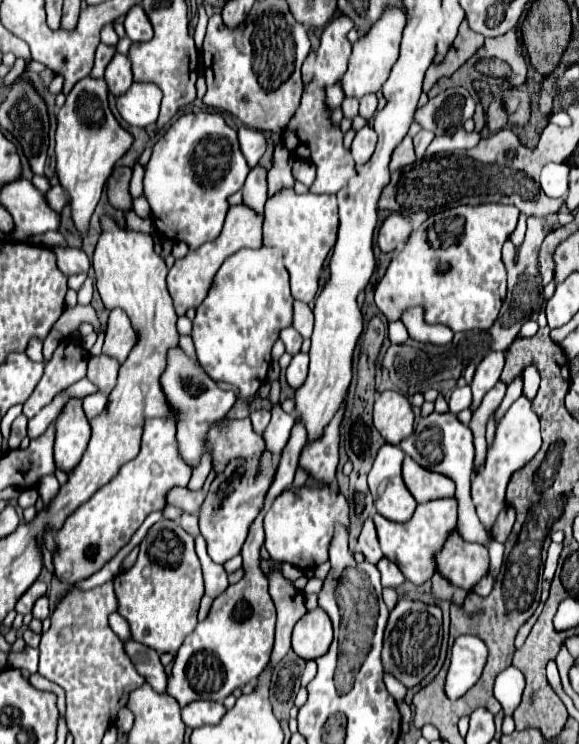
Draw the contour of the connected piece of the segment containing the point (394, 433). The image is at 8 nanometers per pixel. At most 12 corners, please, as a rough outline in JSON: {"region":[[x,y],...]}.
{"region":[[381,392],[373,422],[385,442],[399,444],[413,432],[411,400]]}

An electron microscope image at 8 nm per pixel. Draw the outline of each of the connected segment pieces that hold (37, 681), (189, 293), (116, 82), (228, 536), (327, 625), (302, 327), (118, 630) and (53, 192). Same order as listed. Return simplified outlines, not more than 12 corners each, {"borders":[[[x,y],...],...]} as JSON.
{"borders":[[[32,674],[29,681],[39,690],[55,693],[59,713],[65,718],[64,690],[41,676]],[[231,206],[217,240],[169,270],[177,316],[197,308],[219,266],[261,248],[263,214]],[[117,52],[107,66],[109,92],[119,96],[133,84],[129,58]],[[235,458],[199,510],[213,562],[241,552],[279,458]],[[307,612],[293,630],[303,660],[327,654],[333,640],[329,614]],[[305,302],[293,304],[293,328],[311,338],[313,312]],[[121,614],[109,616],[111,630],[123,640],[133,640],[129,624]],[[61,184],[45,194],[49,206],[57,212],[69,204]]]}

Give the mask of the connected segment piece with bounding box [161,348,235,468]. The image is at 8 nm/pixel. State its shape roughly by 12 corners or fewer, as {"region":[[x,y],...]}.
{"region":[[181,348],[161,376],[177,446],[199,466],[205,434],[235,404]]}

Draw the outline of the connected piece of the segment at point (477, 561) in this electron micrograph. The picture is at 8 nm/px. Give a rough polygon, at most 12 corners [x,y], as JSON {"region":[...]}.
{"region":[[453,528],[437,550],[437,572],[473,592],[489,572],[485,546]]}

